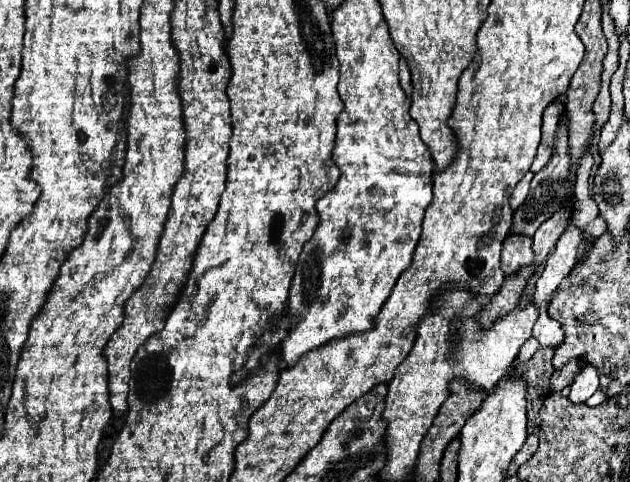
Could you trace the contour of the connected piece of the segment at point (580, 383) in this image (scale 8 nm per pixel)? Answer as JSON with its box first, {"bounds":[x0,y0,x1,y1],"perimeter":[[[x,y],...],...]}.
{"bounds":[569,365,599,403],"perimeter":[[[583,365],[579,375],[575,377],[569,393],[571,403],[585,403],[595,391],[599,389],[599,373],[595,371],[593,365]]]}

